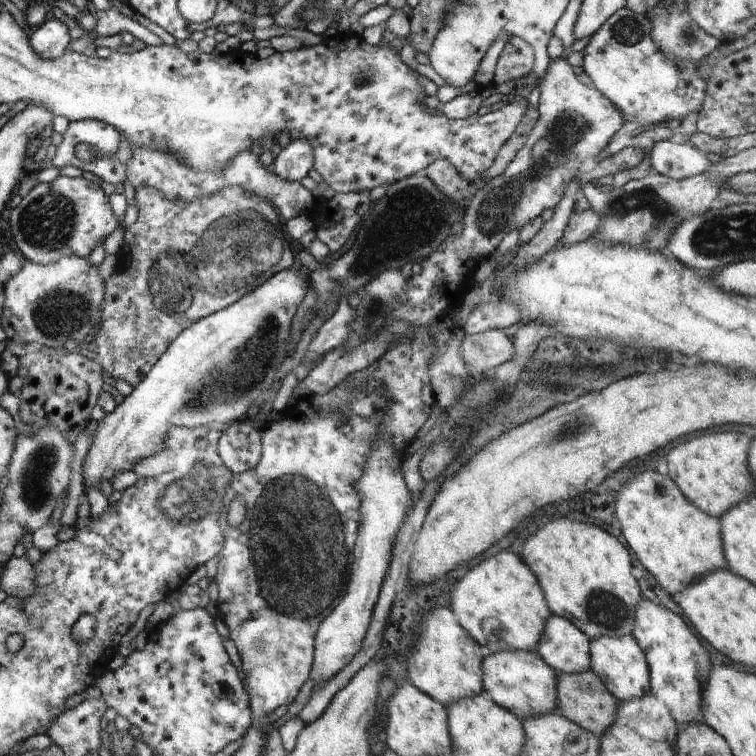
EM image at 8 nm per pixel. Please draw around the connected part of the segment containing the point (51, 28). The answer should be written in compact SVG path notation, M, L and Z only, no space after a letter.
M57 19L45 20L29 34L30 46L44 60L56 60L70 48L66 24Z

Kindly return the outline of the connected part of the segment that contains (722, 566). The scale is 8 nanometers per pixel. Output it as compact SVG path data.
M654 470L636 474L616 496L616 523L628 548L644 568L674 598L696 579L728 569L719 518L708 516L686 500L676 483Z

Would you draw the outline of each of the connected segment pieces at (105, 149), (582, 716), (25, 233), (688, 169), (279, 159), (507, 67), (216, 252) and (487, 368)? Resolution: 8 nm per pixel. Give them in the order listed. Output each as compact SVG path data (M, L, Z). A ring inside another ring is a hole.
M84 119L70 122L63 134L62 142L57 146L52 164L58 166L58 168L62 168L62 166L76 166L76 168L81 168L83 171L93 173L98 179L102 178L102 180L111 182L121 188L126 180L125 166L116 158L116 152L118 152L119 144L123 139L121 137L122 135L113 126L99 120ZM78 144L92 146L96 150L96 160L90 160L90 162L80 161L74 153Z
M592 669L578 674L557 672L557 694L559 707L557 712L592 734L603 735L616 720L619 702L606 690L601 678L598 678Z
M60 175L52 182L38 183L21 198L10 211L10 226L18 254L46 266L69 256L88 259L92 250L104 243L119 224L108 196L97 181Z
M677 138L652 142L651 167L661 175L682 180L708 172L714 163L706 153Z
M292 138L273 160L271 166L278 178L288 182L299 182L308 176L314 164L314 151L304 138Z
M510 37L497 60L493 80L500 86L504 82L524 78L534 65L534 48L520 37Z
M230 184L224 190L212 194L212 196L204 196L204 198L196 198L192 202L186 200L176 200L170 202L164 198L162 192L150 188L150 186L140 186L135 189L134 198L136 201L136 208L138 208L138 217L136 222L130 227L124 228L126 235L125 241L121 246L123 252L117 254L117 264L113 274L105 280L104 284L104 304L102 304L102 322L98 328L95 336L96 340L96 354L98 354L98 364L102 369L106 370L115 380L124 380L128 382L133 388L138 386L142 379L149 373L150 368L158 362L158 358L166 352L170 343L184 330L194 322L198 322L201 318L215 313L216 311L230 306L233 302L240 300L249 292L256 290L258 286L264 284L268 278L273 277L277 272L282 270L291 269L294 264L294 256L289 248L289 244L284 237L286 231L284 219L274 208L272 202L262 200L254 194L250 194L248 190L244 190L242 186Z
M501 329L465 335L460 344L468 378L493 374L498 366L515 354L514 345Z

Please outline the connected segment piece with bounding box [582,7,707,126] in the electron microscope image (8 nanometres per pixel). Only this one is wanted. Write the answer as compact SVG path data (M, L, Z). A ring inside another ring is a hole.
M622 7L602 23L601 28L591 36L583 50L582 68L586 81L598 89L602 96L606 96L622 112L626 121L638 126L654 126L669 120L684 120L686 116L698 112L706 98L707 83L702 80L702 76L691 66L680 70L674 64L670 64L652 40L650 30L652 24L645 13L637 13Z

